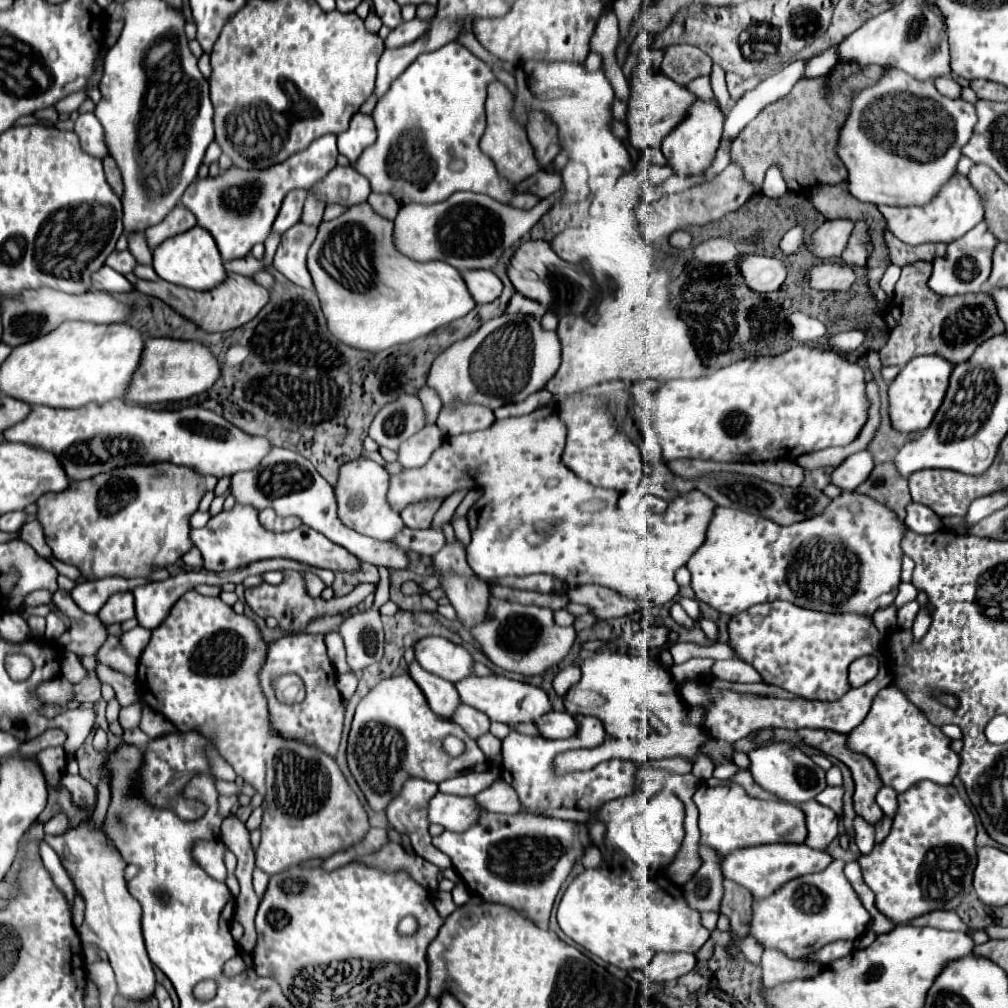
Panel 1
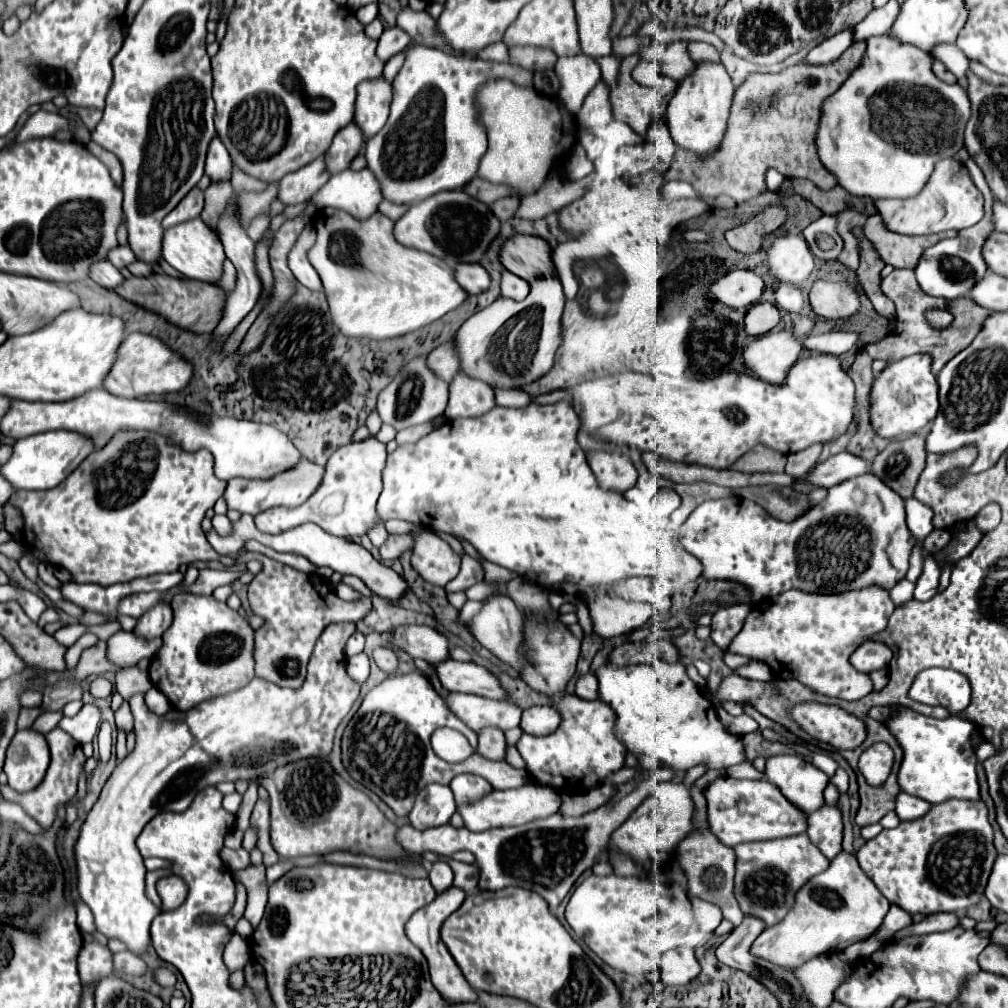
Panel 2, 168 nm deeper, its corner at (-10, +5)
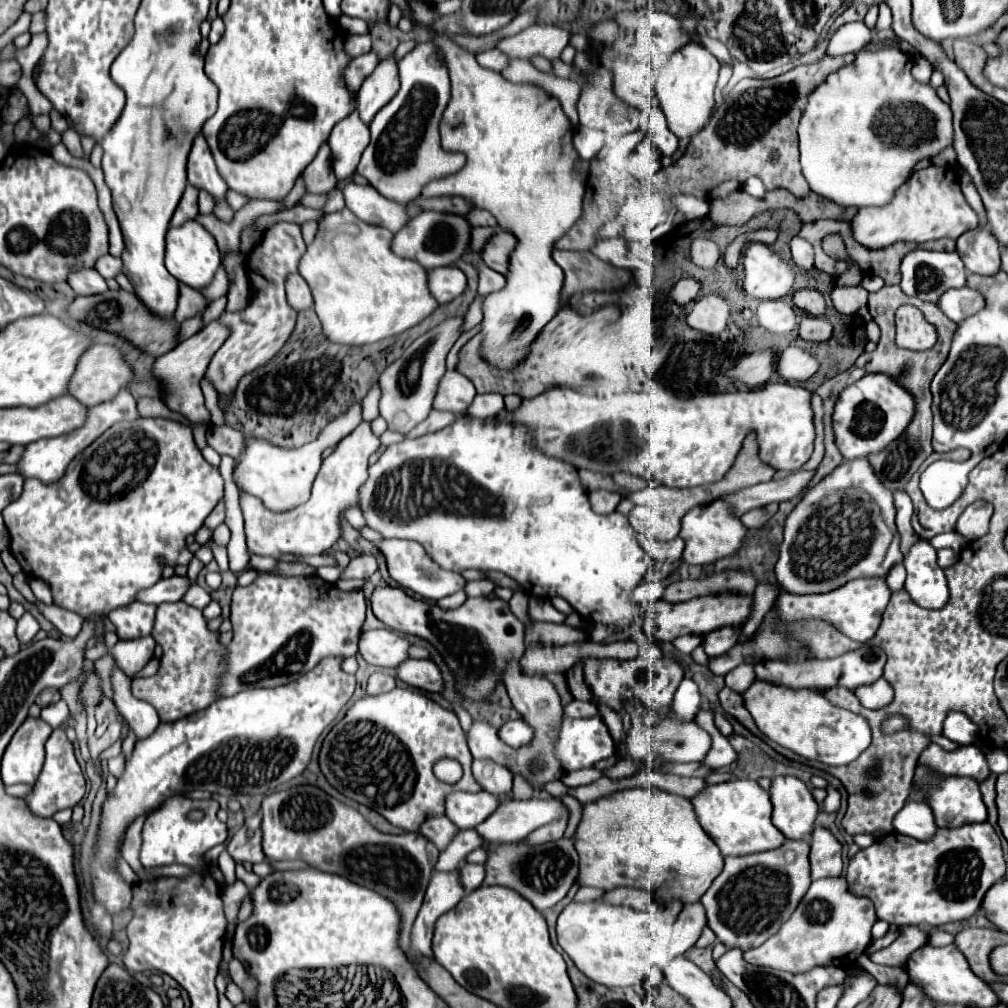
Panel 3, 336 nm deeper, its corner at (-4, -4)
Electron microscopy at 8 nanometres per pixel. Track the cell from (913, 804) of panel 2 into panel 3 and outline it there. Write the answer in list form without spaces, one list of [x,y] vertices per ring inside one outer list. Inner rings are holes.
[[[908,801],[892,819],[894,831],[902,835],[910,835],[914,839],[930,839],[936,831],[934,815],[926,803]]]

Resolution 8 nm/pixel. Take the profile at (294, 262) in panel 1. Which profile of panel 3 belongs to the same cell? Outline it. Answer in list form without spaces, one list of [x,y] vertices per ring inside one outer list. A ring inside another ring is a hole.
[[[292,273],[292,275],[286,279],[286,297],[288,297],[288,303],[290,303],[296,311],[302,311],[302,309],[314,305],[314,301],[312,301],[312,291],[310,291],[310,287],[306,285],[306,281],[302,279],[300,273]]]

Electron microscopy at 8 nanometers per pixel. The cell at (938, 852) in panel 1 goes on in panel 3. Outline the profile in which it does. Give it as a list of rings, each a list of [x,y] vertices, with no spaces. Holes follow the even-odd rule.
[[[966,823],[960,827],[938,827],[932,839],[920,841],[902,833],[888,833],[882,839],[874,841],[868,849],[858,851],[846,873],[846,881],[850,887],[850,893],[868,897],[874,907],[876,915],[882,921],[888,921],[890,925],[928,925],[928,927],[940,927],[950,921],[962,921],[972,917],[980,903],[984,893],[1004,877],[1006,863],[1002,859],[1002,847],[1000,839],[994,831],[994,827],[984,823]]]

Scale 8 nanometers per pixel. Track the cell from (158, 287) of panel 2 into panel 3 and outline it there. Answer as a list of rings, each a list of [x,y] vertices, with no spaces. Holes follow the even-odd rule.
[[[124,289],[118,291],[106,291],[102,295],[90,295],[90,297],[76,297],[74,303],[70,305],[70,317],[76,321],[86,321],[88,325],[94,325],[98,329],[106,329],[112,333],[118,333],[132,341],[136,347],[142,351],[160,357],[166,351],[172,351],[180,341],[178,341],[178,323],[174,315],[170,317],[158,317],[152,313],[136,293],[128,293]]]

